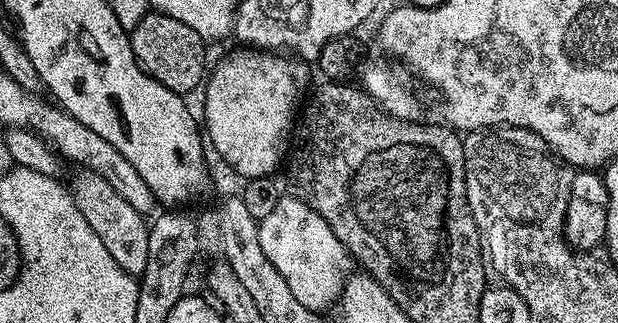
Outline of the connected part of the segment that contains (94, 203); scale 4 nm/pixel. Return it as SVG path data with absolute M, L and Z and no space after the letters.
M79 171L72 181L69 181L69 192L75 198L81 215L85 215L85 223L97 231L97 239L105 243L109 255L117 259L117 267L125 270L129 276L142 278L145 263L149 260L149 221L144 214L139 213L130 203L125 203L101 175L90 171Z

